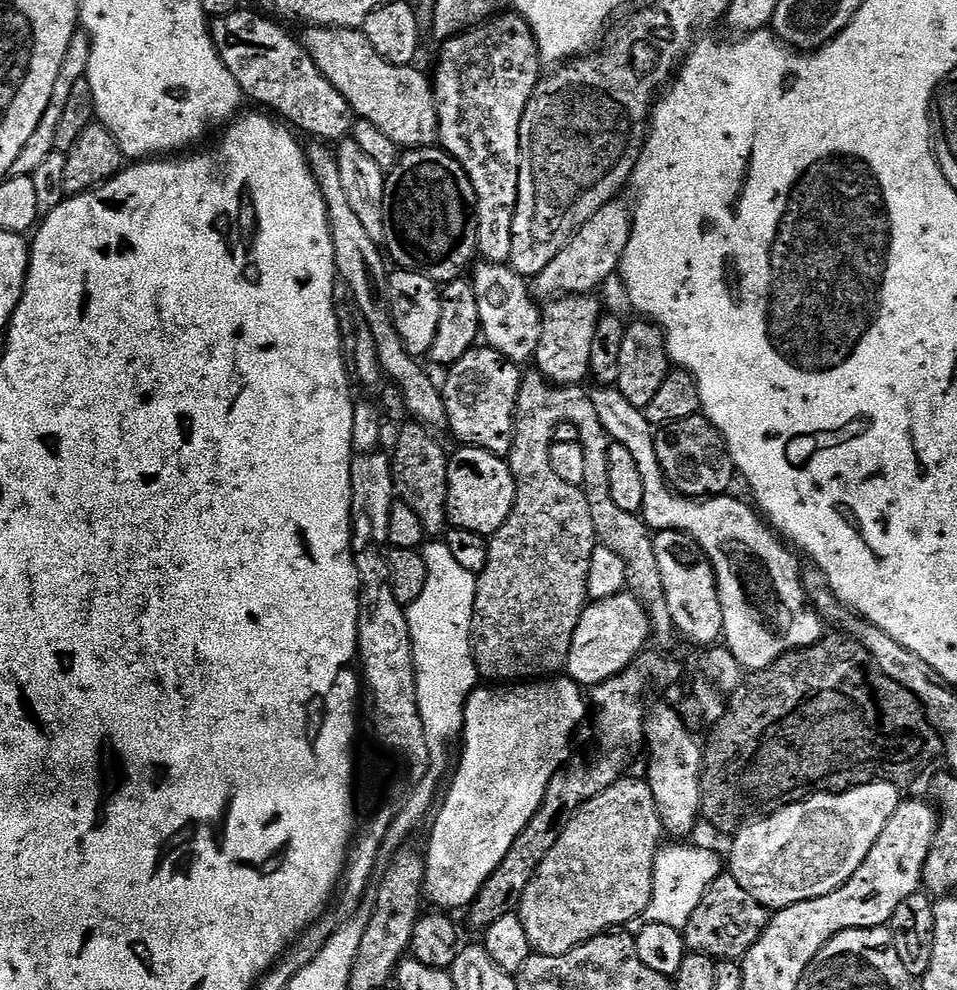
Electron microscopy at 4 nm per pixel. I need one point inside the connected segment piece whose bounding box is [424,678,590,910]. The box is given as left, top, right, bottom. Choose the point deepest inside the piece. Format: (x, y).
(515, 737)

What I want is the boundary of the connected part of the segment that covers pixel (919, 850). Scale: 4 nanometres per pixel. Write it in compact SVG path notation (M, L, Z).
M905 799L901 802L898 810L890 814L890 822L882 826L882 834L878 834L878 842L870 846L870 854L866 854L862 866L858 866L856 873L838 890L773 911L770 919L775 924L790 926L788 942L786 938L778 938L778 946L782 948L780 952L798 952L800 969L805 972L822 946L826 946L826 942L839 932L887 925L894 910L898 910L910 894L921 891L926 858L932 849L938 823L937 809L929 804L924 800Z

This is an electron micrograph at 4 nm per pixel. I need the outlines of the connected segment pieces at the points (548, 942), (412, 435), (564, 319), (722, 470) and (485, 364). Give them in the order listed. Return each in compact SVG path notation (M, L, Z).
M622 778L618 782L614 782L614 786L610 786L610 790L602 790L602 794L598 794L598 798L590 798L590 802L586 802L586 806L582 806L578 810L578 814L574 814L574 818L562 830L562 838L558 838L558 842L554 842L554 850L550 850L550 854L546 854L546 858L542 858L542 866L538 866L530 886L526 886L526 894L522 894L520 899L518 915L526 930L526 938L530 938L533 953L541 956L561 956L577 948L579 944L593 940L595 936L603 936L609 930L616 930L624 926L620 924L628 924L631 920L639 921L643 917L646 906L652 900L652 875L654 874L656 854L662 847L660 839L665 839L666 833L663 823L660 821L659 812L655 808L654 796L647 779L628 779Z
M408 422L396 440L396 449L390 452L392 486L399 503L410 506L418 516L425 533L432 538L445 535L448 519L448 458L449 453L435 440L423 424Z
M595 295L566 296L551 301L543 309L540 318L538 350L534 357L535 367L549 384L557 386L580 386L589 379L588 363L590 346L594 342L594 330L602 315Z
M697 414L680 420L677 424L661 427L655 433L658 462L668 480L668 486L681 496L711 498L723 496L729 491L734 480L732 455L728 453L720 432L707 416Z
M487 346L471 348L447 369L442 383L447 427L464 446L481 448L495 456L507 457L512 449L512 425L516 418L516 399L520 389L521 369L498 350Z

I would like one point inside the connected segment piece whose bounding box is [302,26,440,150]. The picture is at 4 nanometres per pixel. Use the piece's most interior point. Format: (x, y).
(397, 98)

